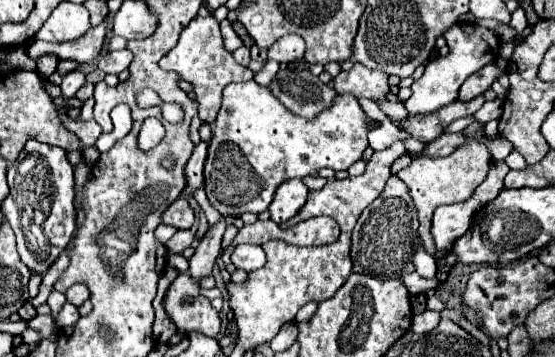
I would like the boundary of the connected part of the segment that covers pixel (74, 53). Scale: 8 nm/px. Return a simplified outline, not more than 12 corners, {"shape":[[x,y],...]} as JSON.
{"shape":[[106,25],[90,29],[70,43],[34,41],[28,49],[32,59],[54,53],[78,63],[100,55]]}

